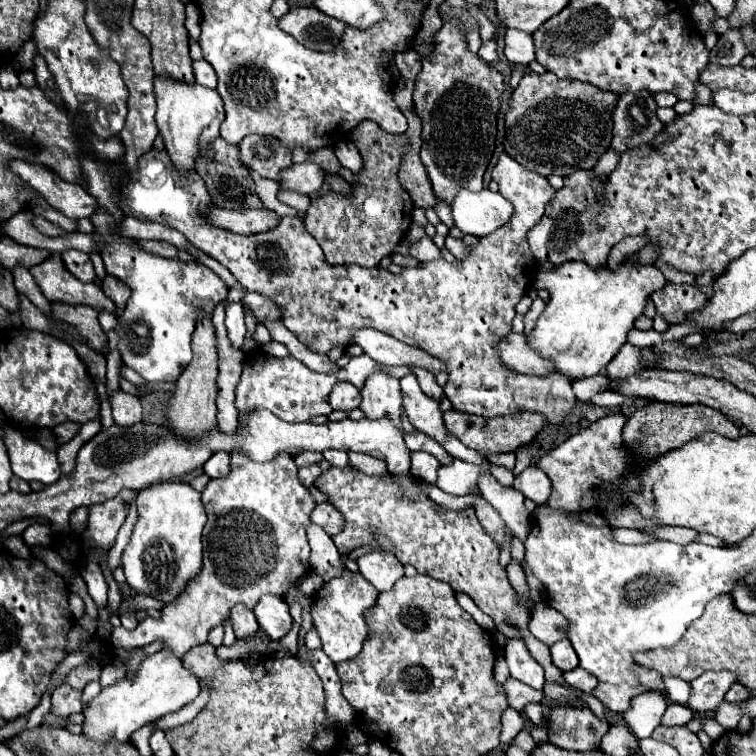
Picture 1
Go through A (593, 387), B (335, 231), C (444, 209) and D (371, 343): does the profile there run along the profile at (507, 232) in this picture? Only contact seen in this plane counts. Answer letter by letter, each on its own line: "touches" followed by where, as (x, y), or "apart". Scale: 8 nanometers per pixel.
A: touches (573, 391)
B: touches (336, 264)
C: apart
D: touches (403, 342)

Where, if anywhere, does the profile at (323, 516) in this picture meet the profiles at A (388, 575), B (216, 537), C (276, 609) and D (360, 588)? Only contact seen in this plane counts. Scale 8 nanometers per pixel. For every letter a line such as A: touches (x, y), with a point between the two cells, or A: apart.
A: apart
B: touches (312, 511)
C: apart
D: apart

